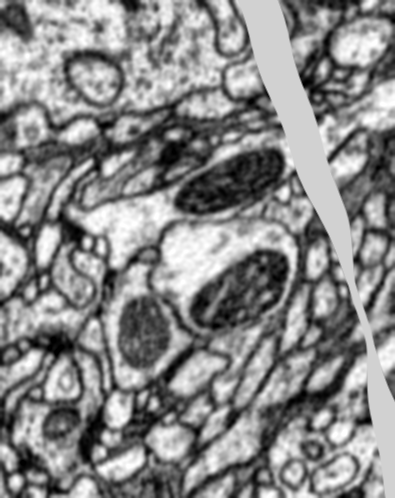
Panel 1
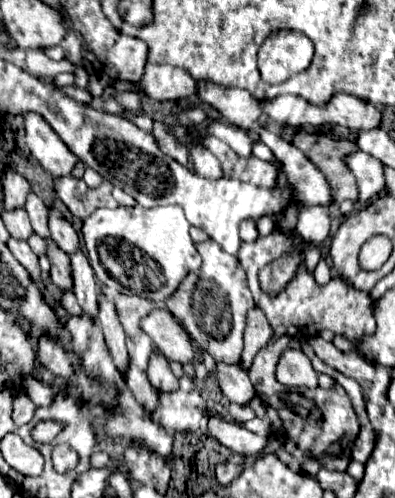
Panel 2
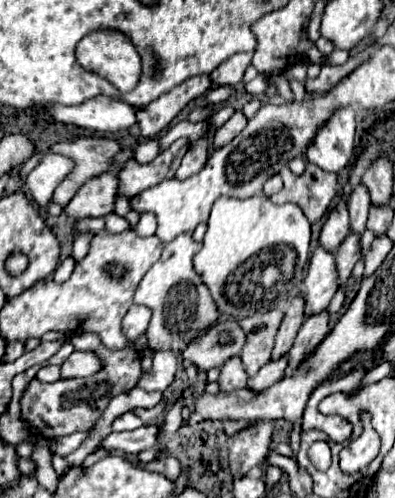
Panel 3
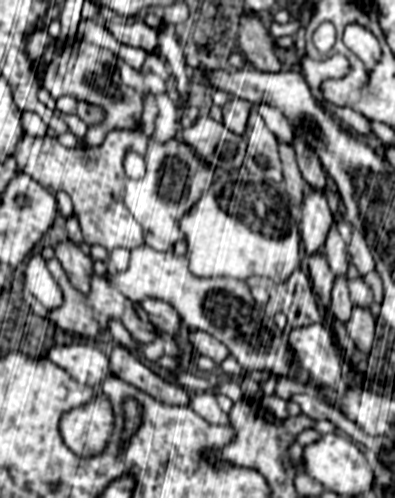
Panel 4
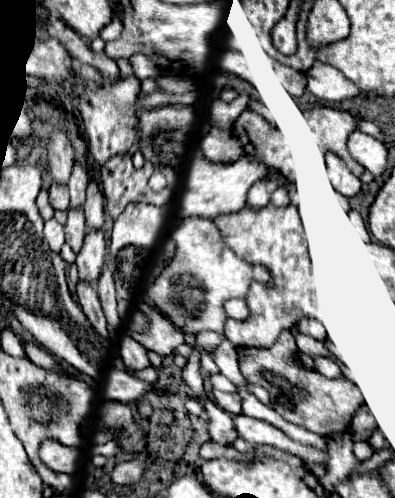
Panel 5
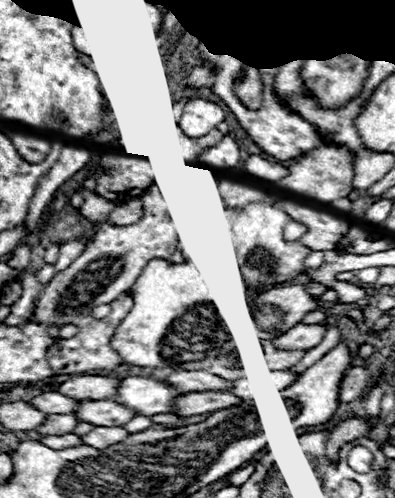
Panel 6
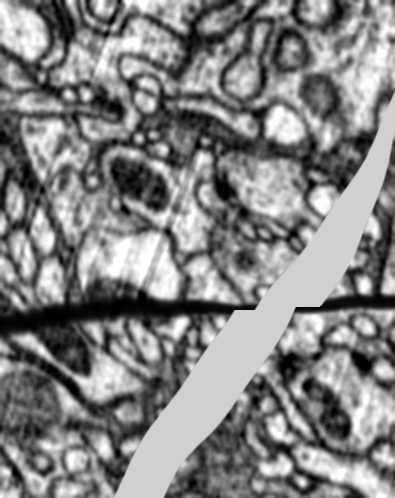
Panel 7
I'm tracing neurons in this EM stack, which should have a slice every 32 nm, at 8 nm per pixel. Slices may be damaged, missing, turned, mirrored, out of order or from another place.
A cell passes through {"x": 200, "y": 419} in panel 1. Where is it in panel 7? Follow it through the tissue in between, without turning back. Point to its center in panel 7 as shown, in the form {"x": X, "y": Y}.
{"x": 149, "y": 348}

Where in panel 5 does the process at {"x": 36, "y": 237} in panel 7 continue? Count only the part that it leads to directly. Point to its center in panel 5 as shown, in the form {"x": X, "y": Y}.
{"x": 93, "y": 206}

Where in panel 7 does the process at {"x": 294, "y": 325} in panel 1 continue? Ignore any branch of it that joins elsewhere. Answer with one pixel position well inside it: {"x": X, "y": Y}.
{"x": 51, "y": 287}

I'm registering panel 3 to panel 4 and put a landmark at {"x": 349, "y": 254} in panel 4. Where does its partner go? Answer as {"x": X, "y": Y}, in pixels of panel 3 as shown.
{"x": 365, "y": 249}

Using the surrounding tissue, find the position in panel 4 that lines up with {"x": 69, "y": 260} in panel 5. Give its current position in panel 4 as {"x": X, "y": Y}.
{"x": 340, "y": 226}

